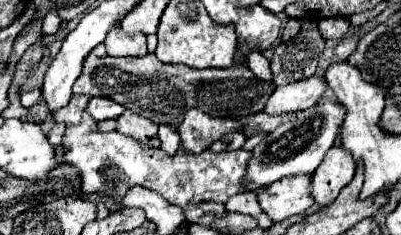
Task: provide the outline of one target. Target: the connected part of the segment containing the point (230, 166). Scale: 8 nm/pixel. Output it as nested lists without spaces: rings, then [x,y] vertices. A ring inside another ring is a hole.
[[[83,111],[83,119],[77,125],[67,125],[63,143],[65,147],[65,163],[75,167],[81,177],[81,189],[99,191],[113,199],[121,199],[125,191],[133,185],[143,185],[147,189],[159,191],[169,203],[185,207],[187,203],[197,201],[217,201],[225,203],[231,195],[241,193],[241,175],[245,175],[245,163],[249,159],[249,151],[203,151],[201,155],[185,155],[185,151],[177,151],[177,155],[169,157],[161,149],[151,149],[149,145],[135,141],[117,131],[99,131],[99,123]]]

